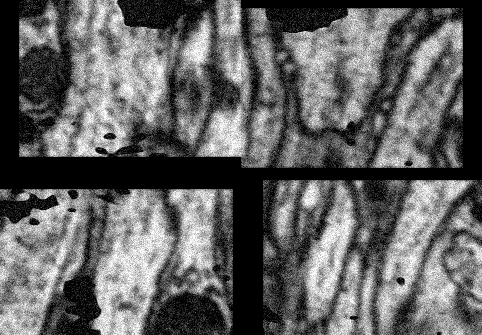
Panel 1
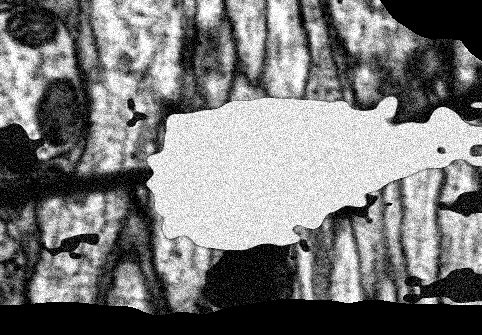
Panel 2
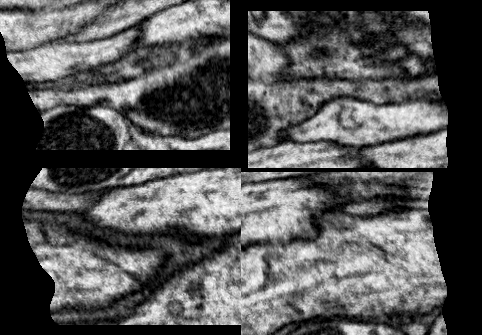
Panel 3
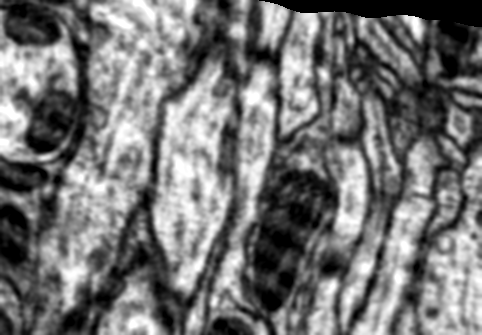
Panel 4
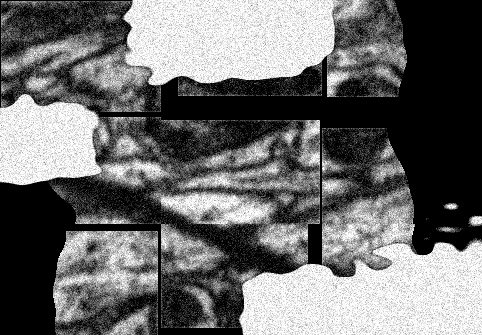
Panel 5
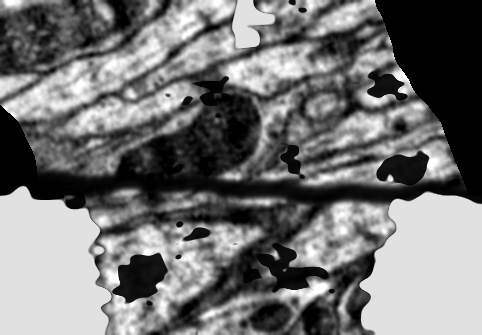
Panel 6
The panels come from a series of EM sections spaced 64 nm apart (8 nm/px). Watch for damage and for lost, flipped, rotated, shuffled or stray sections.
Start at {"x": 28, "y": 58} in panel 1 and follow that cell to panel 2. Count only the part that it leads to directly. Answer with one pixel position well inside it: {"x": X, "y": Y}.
{"x": 27, "y": 83}

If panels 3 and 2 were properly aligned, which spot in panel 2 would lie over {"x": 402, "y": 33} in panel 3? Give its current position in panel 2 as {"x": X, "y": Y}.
{"x": 365, "y": 4}

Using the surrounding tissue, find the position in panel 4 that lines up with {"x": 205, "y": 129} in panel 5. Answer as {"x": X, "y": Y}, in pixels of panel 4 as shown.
{"x": 282, "y": 228}

